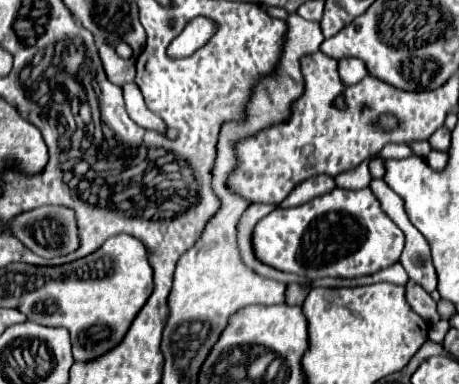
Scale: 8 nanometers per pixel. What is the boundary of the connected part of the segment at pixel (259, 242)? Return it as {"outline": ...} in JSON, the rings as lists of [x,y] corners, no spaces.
{"outline":[[[370,189],[334,191],[290,209],[274,209],[260,219],[252,233],[252,249],[258,261],[278,271],[294,273],[310,281],[322,277],[364,277],[396,263],[404,249],[404,235],[380,209]]]}

